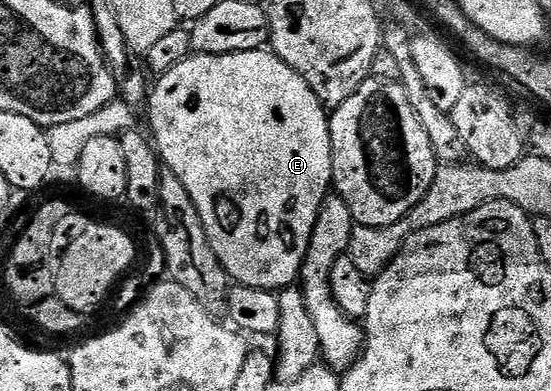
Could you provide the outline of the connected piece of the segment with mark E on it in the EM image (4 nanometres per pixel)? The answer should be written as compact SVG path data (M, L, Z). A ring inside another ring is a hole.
M267 49L229 53L228 55L192 54L173 69L158 76L157 82L159 84L156 87L154 84L149 91L151 127L155 130L153 146L162 166L168 171L177 173L177 177L181 177L185 189L189 189L189 197L193 197L193 205L197 205L197 213L201 217L203 228L209 237L209 245L213 249L213 253L217 253L228 276L236 284L266 291L278 292L284 287L292 286L300 278L311 234L317 221L317 213L332 186L331 124L328 108L324 107L322 101L317 97L317 93L313 93L313 89L309 89L305 77L301 77L293 69L289 69L289 65L285 65L285 61L281 61Z

